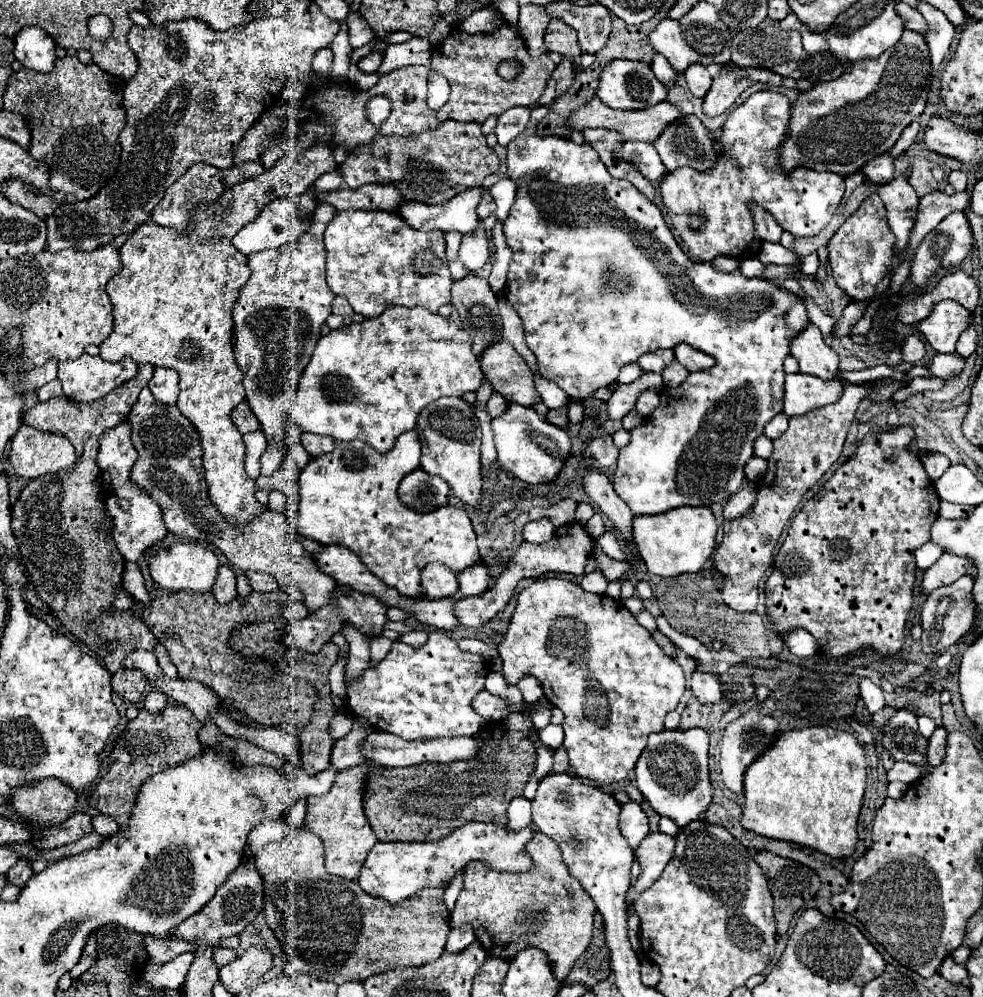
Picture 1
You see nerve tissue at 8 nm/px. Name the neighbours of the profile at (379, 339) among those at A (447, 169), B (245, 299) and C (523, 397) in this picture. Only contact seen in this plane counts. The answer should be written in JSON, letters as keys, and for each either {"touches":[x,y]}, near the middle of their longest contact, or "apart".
{"A":"apart","B":{"touches":[302,373]},"C":{"touches":[481,369]}}

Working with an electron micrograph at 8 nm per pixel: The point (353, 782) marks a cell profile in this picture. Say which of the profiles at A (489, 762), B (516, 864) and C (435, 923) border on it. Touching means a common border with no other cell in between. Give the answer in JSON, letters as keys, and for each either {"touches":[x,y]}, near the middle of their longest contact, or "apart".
{"A":{"touches":[363,808]},"B":{"touches":[364,860]},"C":{"touches":[323,856]}}

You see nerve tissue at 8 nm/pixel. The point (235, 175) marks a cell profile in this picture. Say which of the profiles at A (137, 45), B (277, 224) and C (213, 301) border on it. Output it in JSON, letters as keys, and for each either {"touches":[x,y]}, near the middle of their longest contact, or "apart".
{"A":{"touches":[183,174]},"B":"apart","C":{"touches":[203,202]}}

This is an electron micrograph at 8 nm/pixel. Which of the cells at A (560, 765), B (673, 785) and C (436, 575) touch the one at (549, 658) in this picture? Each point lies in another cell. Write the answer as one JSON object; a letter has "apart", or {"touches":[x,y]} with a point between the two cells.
{"A":{"touches":[567,757]},"B":{"touches":[646,745]},"C":"apart"}

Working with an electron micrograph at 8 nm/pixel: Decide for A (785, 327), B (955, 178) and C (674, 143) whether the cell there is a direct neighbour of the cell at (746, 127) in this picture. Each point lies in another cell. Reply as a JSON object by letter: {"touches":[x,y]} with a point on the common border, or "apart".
{"A":{"touches":[680,242]},"B":"apart","C":{"touches":[698,169]}}

